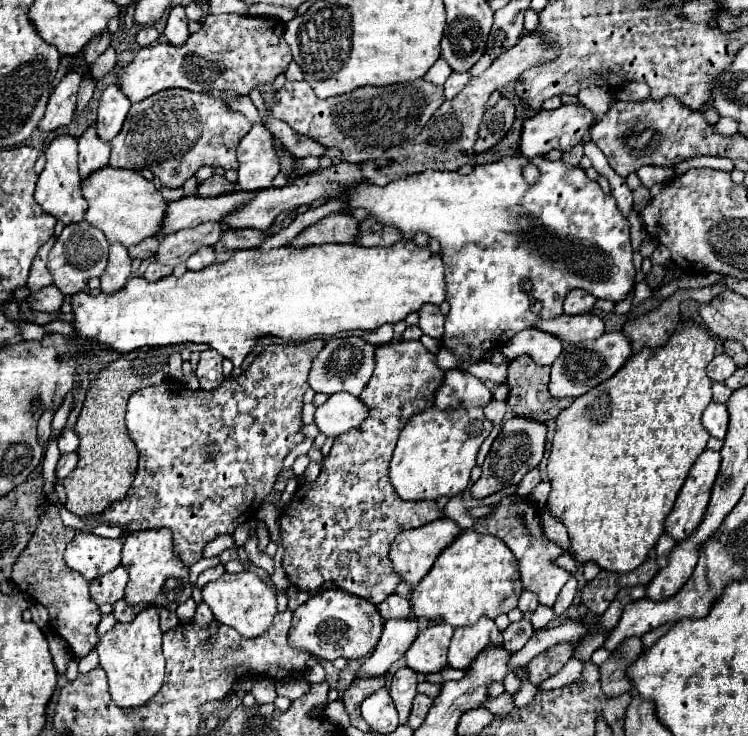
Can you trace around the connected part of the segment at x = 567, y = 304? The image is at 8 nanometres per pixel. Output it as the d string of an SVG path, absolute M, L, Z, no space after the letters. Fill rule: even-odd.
M572 290L564 300L564 312L566 314L586 314L592 312L596 304L596 298L584 290Z

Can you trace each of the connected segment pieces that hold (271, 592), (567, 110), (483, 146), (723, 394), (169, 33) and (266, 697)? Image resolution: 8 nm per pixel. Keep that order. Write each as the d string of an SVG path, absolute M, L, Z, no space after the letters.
M224 572L218 580L208 582L202 588L202 596L204 596L204 602L210 606L210 610L214 612L214 618L220 624L234 628L244 638L256 638L256 636L264 634L272 626L274 616L278 614L276 590L252 572L242 572L242 574Z
M562 104L556 110L540 110L536 116L524 120L518 154L526 156L526 158L534 158L534 156L546 156L550 150L568 152L576 144L580 144L584 132L590 128L590 124L592 124L592 112L588 108L584 108L582 104Z
M500 98L496 106L486 110L482 124L480 124L478 140L476 140L476 152L484 152L492 148L494 144L498 144L498 140L510 130L514 122L514 112L516 108L510 98Z
M712 382L712 394L714 394L714 402L726 402L732 394L732 390L724 384L724 382Z
M174 6L170 10L164 36L174 46L180 46L180 44L184 44L184 40L188 40L190 32L188 32L188 18L186 18L186 8L184 6Z
M256 680L254 686L252 686L252 696L256 698L258 704L274 702L274 698L276 698L274 682L272 682L272 680Z

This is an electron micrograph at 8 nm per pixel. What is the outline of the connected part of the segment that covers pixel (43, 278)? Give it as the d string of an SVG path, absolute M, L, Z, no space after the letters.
M52 236L52 238L38 250L38 254L36 254L34 262L32 262L30 276L28 276L28 288L30 288L30 292L36 292L36 290L52 284L52 276L50 276L50 272L48 272L48 268L46 268L46 260L48 260L48 252L50 252L50 248L54 246L54 242L56 242L56 236Z

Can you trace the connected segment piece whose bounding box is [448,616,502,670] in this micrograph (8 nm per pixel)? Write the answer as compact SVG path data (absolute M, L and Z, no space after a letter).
M482 616L474 626L462 626L454 630L450 648L448 648L448 664L458 670L466 670L468 664L482 652L488 644L502 644L502 632L494 624L492 618Z

